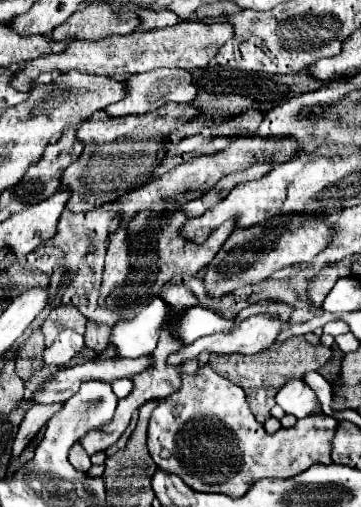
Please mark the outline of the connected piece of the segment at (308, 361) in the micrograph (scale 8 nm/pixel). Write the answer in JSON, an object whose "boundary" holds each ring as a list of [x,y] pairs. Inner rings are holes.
{"boundary":[[[293,335],[281,343],[273,343],[271,347],[255,353],[255,355],[211,355],[211,369],[225,379],[237,383],[241,389],[245,389],[247,401],[251,405],[251,411],[259,423],[265,423],[271,417],[271,409],[275,405],[277,391],[289,381],[289,379],[303,379],[307,371],[321,369],[331,359],[331,349],[323,345],[309,345],[303,335]]]}

